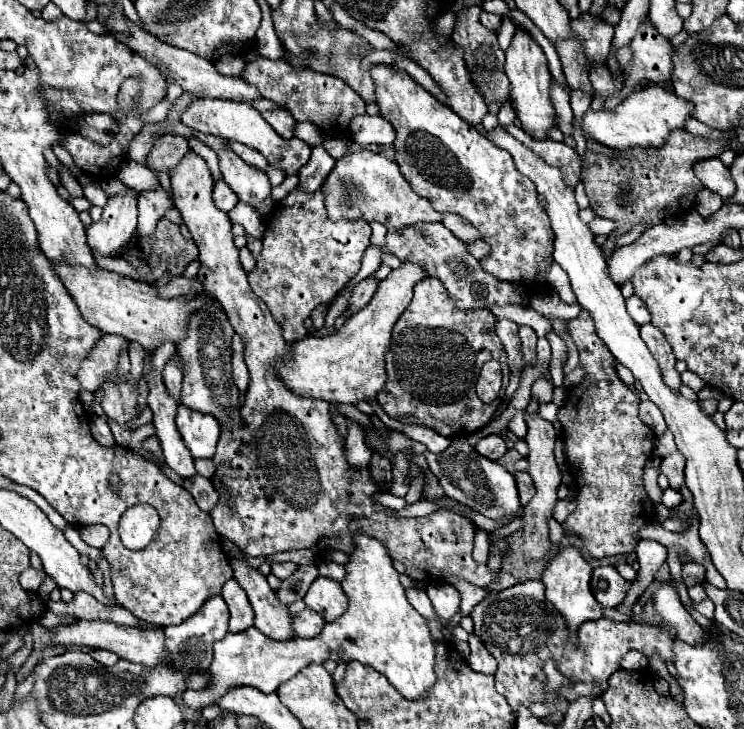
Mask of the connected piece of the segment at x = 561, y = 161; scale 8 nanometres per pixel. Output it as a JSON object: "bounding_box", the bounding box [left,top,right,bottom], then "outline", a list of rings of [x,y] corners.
{"bounding_box":[506,124,582,187],"outline":[[[514,124],[508,125],[506,130],[522,144],[530,147],[536,154],[542,155],[548,163],[554,163],[556,167],[560,167],[566,183],[570,183],[570,187],[576,187],[576,183],[580,181],[582,163],[580,163],[578,153],[572,147],[568,147],[566,143],[558,143],[558,141],[546,143],[546,141],[532,139],[528,133]]]}

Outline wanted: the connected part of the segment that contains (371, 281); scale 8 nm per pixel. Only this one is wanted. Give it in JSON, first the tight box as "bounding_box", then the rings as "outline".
{"bounding_box":[344,277,380,315],"outline":[[[368,277],[368,279],[360,281],[360,283],[354,287],[354,291],[352,291],[350,309],[348,309],[344,315],[352,315],[352,313],[360,311],[362,307],[366,307],[366,305],[370,303],[372,295],[374,295],[374,293],[376,293],[376,289],[378,289],[378,283],[380,283],[380,281],[378,281],[376,277]]]}

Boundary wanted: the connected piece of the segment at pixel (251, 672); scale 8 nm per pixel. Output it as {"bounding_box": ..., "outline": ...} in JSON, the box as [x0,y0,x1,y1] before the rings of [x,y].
{"bounding_box":[182,535,436,711],"outline":[[[356,535],[354,545],[356,551],[350,555],[350,563],[346,563],[348,575],[342,581],[342,589],[350,601],[348,611],[342,617],[326,623],[322,633],[312,639],[272,641],[256,627],[242,633],[228,633],[226,639],[214,643],[214,661],[210,665],[208,687],[200,691],[188,689],[182,695],[182,701],[192,709],[202,711],[234,687],[250,685],[262,693],[272,693],[282,681],[294,677],[308,663],[322,663],[326,659],[356,659],[380,671],[402,695],[406,695],[406,699],[424,697],[436,683],[436,651],[430,627],[426,619],[408,603],[386,547],[368,535]]]}

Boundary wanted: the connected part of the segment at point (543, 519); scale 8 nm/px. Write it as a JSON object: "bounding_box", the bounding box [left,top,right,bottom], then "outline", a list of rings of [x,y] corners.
{"bounding_box":[522,415,560,561],"outline":[[[526,415],[526,423],[528,423],[528,435],[524,437],[524,441],[530,447],[528,453],[528,473],[534,481],[536,487],[536,495],[530,499],[530,503],[522,509],[522,521],[524,521],[524,529],[522,529],[522,553],[530,559],[530,561],[542,561],[550,557],[550,529],[548,529],[548,521],[552,519],[554,513],[554,505],[558,501],[556,491],[560,485],[560,471],[558,465],[554,461],[554,443],[556,443],[556,429],[552,427],[552,423],[544,421],[540,415]]]}

